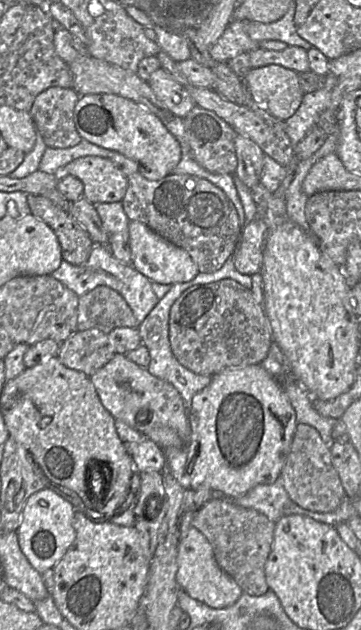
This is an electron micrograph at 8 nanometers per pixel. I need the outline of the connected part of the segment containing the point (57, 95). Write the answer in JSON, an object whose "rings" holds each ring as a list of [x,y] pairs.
{"rings":[[[50,87],[35,98],[29,113],[47,147],[68,148],[82,140],[73,121],[79,97],[73,88]]]}

